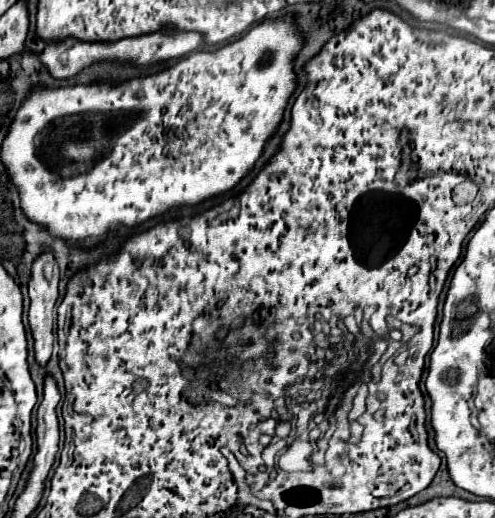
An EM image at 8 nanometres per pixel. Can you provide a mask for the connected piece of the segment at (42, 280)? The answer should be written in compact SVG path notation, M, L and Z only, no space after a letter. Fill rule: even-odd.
M43 252L31 264L29 290L29 326L35 338L35 358L41 366L47 364L53 350L53 308L57 302L59 268L53 254Z

